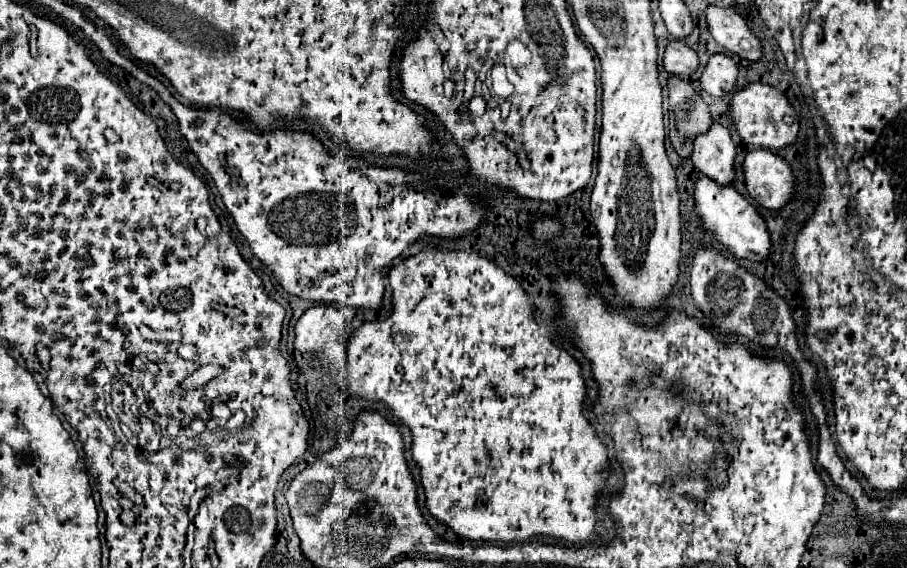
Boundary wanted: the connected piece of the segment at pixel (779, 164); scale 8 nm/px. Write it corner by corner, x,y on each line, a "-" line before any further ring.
754,150
744,158
748,194
768,210
784,208
796,194
792,166
770,150

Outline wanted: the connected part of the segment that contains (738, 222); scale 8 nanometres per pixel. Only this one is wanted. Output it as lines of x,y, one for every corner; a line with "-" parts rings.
698,174
696,188
694,188
694,198
696,198
696,212
702,218
704,228
712,230
716,238
738,258
748,258
754,262
764,262
772,254
772,242
770,242
770,232
766,226
766,220
758,214
758,210
742,196
738,194
732,186
720,188
716,182
706,178
704,174

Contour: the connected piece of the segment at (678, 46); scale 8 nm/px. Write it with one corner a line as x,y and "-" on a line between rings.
672,40
666,48
664,54
664,68
670,76
678,76
678,78
686,78
690,74
694,74
700,66
698,54
684,44
682,40

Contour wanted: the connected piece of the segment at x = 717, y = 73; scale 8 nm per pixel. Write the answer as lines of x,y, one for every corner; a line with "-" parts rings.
714,54
702,72
700,84
704,92
720,98
728,92
734,92
736,80
738,80
738,64
726,54

